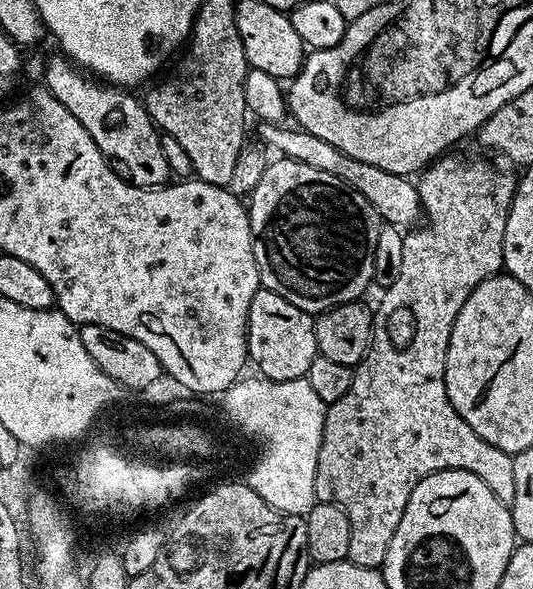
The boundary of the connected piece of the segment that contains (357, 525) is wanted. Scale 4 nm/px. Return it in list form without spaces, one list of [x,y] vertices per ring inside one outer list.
[[[442,157],[437,161],[429,164],[417,176],[416,186],[418,189],[418,195],[422,198],[422,214],[424,216],[424,222],[417,229],[410,229],[405,232],[402,236],[404,241],[404,261],[400,268],[400,277],[396,277],[396,281],[391,285],[391,287],[385,288],[384,294],[386,295],[382,299],[382,304],[379,305],[378,311],[373,312],[374,316],[374,338],[370,341],[370,350],[367,351],[366,356],[362,359],[362,362],[354,368],[354,376],[352,377],[352,389],[348,389],[348,393],[344,393],[344,397],[340,397],[340,401],[329,404],[326,408],[326,420],[324,421],[324,433],[322,434],[322,444],[320,445],[320,453],[318,454],[318,464],[316,465],[316,481],[314,482],[314,497],[315,500],[319,503],[335,503],[339,509],[348,517],[350,522],[350,528],[352,529],[352,541],[348,545],[348,553],[346,554],[346,559],[351,563],[355,563],[358,567],[372,567],[375,569],[381,568],[384,557],[388,553],[388,545],[392,541],[392,533],[396,533],[396,525],[400,525],[400,517],[404,517],[404,509],[408,505],[408,497],[412,493],[412,489],[416,489],[418,482],[424,477],[428,477],[432,473],[437,471],[471,471],[476,477],[480,477],[484,481],[484,485],[488,485],[488,489],[492,489],[492,493],[496,493],[496,497],[501,503],[510,504],[512,500],[516,497],[516,484],[514,481],[514,471],[512,469],[512,461],[514,456],[509,455],[507,451],[501,451],[496,449],[496,445],[492,445],[488,441],[484,441],[474,432],[472,425],[468,425],[468,421],[464,421],[464,417],[460,417],[460,413],[456,413],[456,409],[452,405],[452,401],[448,397],[448,389],[446,388],[446,354],[448,353],[448,345],[450,344],[450,334],[452,333],[452,325],[456,321],[456,315],[460,313],[460,309],[464,309],[464,303],[468,301],[468,297],[474,289],[482,281],[488,277],[499,274],[503,270],[502,258],[504,257],[504,229],[508,225],[508,213],[510,212],[510,207],[514,204],[514,192],[516,190],[516,179],[515,176],[510,176],[508,172],[501,171],[498,167],[493,167],[490,163],[485,163],[482,159],[446,159],[450,157]]]

